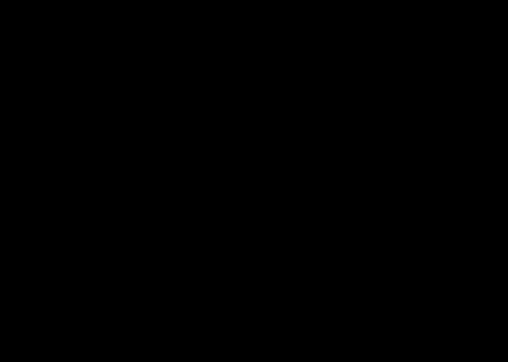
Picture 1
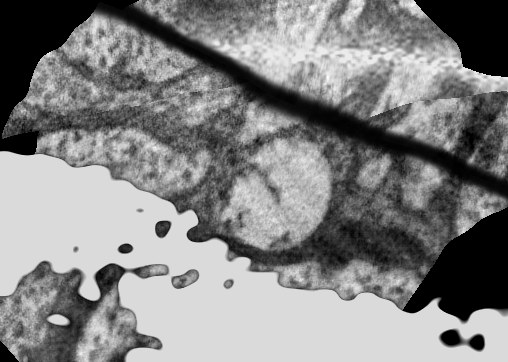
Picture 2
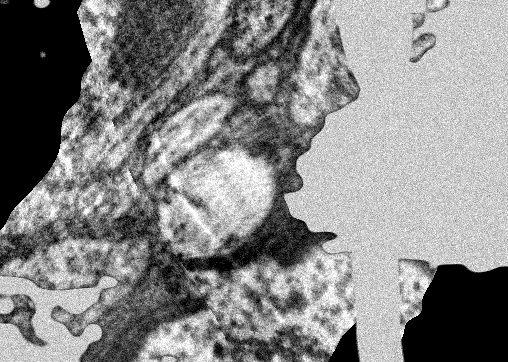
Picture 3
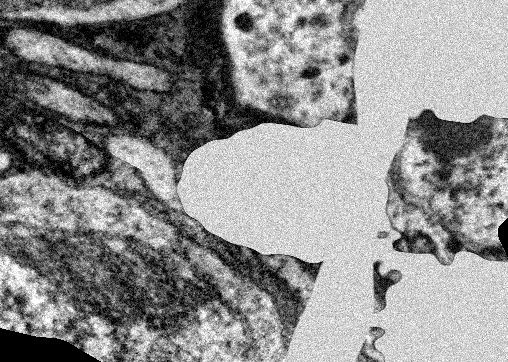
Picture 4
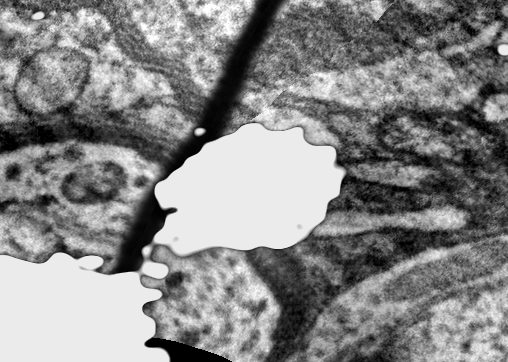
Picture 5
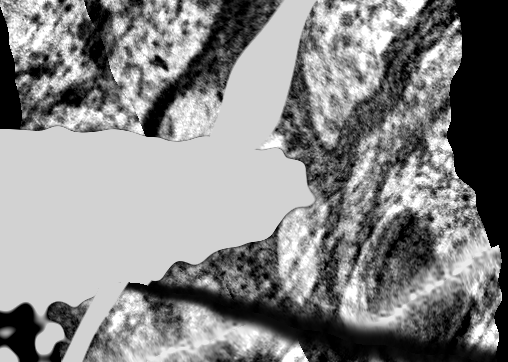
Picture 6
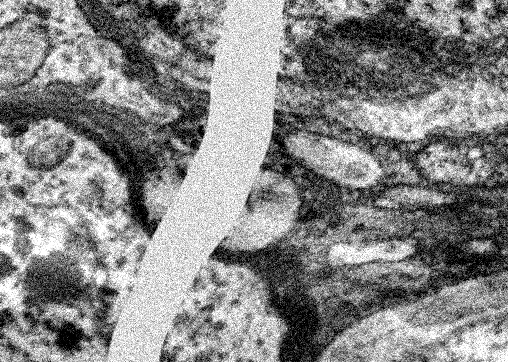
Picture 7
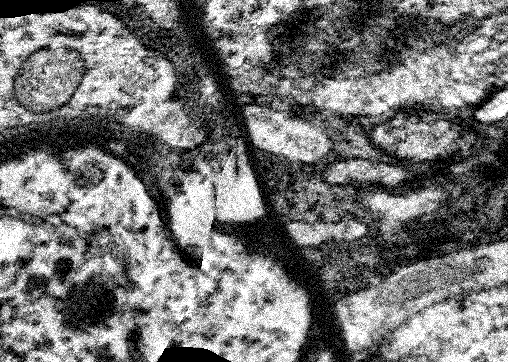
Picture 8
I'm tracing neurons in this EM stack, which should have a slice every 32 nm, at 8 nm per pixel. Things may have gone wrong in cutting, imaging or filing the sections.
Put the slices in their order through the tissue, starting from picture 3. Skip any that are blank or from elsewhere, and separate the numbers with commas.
3, 2, 6, 8, 7, 5, 4

